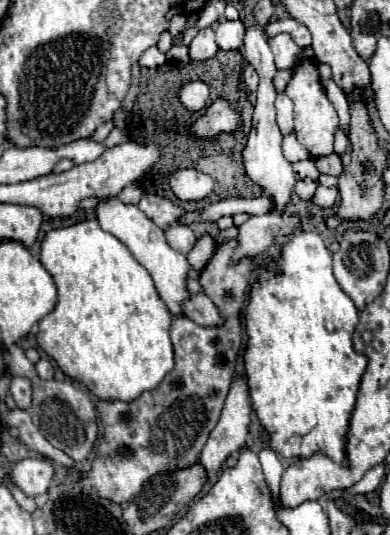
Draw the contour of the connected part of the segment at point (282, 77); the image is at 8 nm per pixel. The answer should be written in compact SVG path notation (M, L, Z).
M286 69L286 71L278 71L278 73L274 75L274 85L276 85L278 93L286 89L286 85L288 85L288 83L290 83L290 79L292 79L292 75L294 75L294 71L292 71L292 69Z

